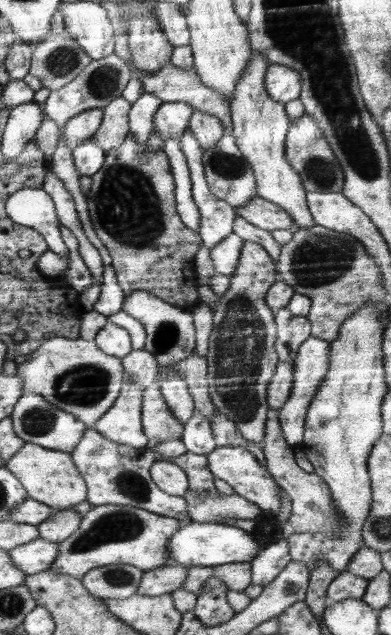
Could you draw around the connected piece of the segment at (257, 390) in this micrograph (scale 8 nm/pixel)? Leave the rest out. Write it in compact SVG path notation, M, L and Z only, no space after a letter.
M244 240L240 251L236 271L229 277L228 291L216 296L214 292L202 293L202 303L212 310L213 328L205 360L207 361L207 380L209 383L210 400L230 421L233 421L238 431L246 441L263 445L265 429L268 427L269 409L279 410L293 395L293 362L281 362L277 356L277 324L276 315L270 309L265 297L270 287L279 279L274 259L266 252L265 247L258 242Z

